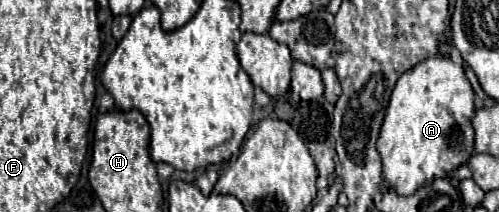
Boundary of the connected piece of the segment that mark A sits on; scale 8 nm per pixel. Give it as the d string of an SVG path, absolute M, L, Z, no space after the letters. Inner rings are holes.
M441 54L419 62L397 80L377 142L389 188L409 196L425 182L453 172L471 158L475 138L471 128L473 100L475 94L463 66Z

